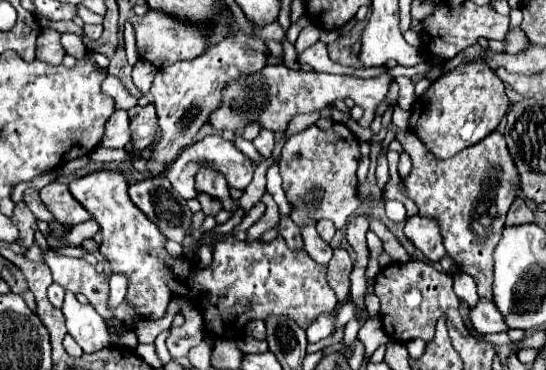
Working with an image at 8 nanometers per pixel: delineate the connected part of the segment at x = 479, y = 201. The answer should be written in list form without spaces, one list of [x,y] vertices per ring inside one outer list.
[[[397,128],[395,138],[413,160],[413,170],[407,178],[403,178],[403,184],[409,196],[417,202],[419,214],[435,216],[441,222],[447,254],[455,260],[459,270],[467,272],[475,280],[479,296],[491,300],[493,248],[501,240],[507,210],[519,190],[519,174],[503,134],[495,130],[485,136],[483,142],[461,150],[449,160],[439,160],[429,154],[419,138],[409,130]]]

